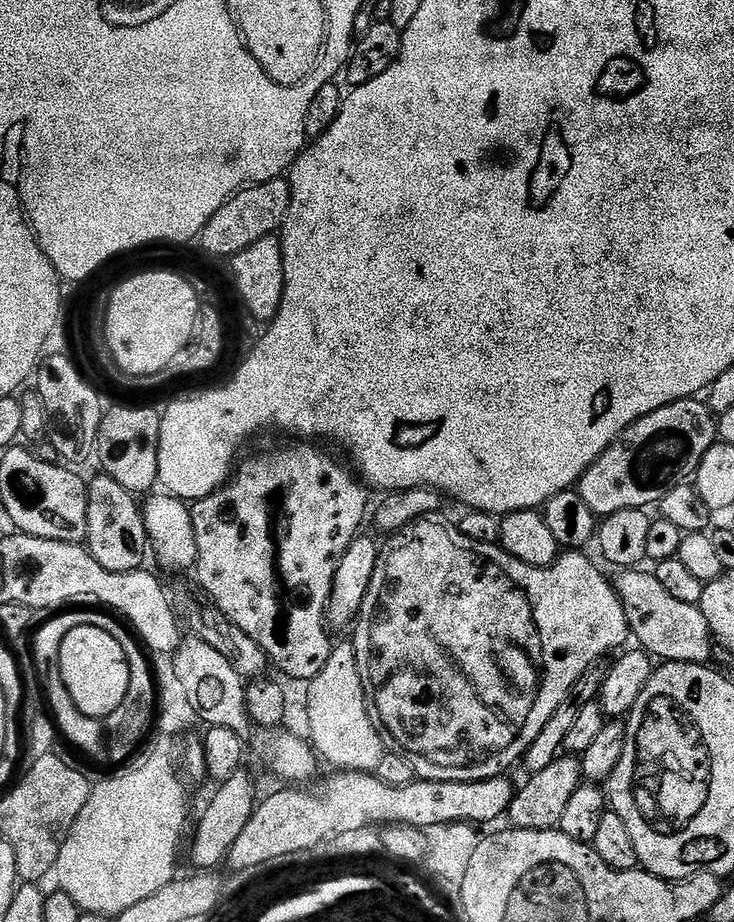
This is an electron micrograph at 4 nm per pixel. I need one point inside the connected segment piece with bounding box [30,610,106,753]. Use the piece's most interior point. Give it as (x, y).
(80, 731)

